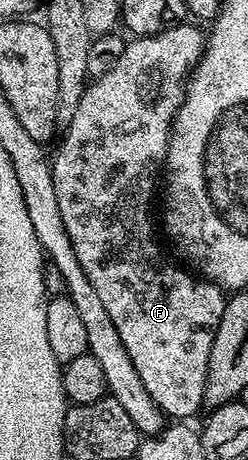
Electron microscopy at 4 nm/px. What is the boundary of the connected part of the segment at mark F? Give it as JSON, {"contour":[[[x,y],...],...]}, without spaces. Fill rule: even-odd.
{"contour":[[[182,22],[166,28],[164,32],[156,32],[153,36],[139,36],[130,39],[126,43],[123,54],[119,54],[119,62],[107,70],[107,74],[96,77],[86,87],[83,98],[79,98],[79,110],[75,110],[75,118],[63,129],[65,136],[61,140],[61,145],[57,148],[57,153],[52,153],[51,163],[53,170],[55,196],[59,202],[60,217],[63,218],[63,226],[67,230],[67,236],[75,250],[75,257],[79,260],[79,265],[83,268],[84,274],[91,282],[91,287],[99,294],[99,302],[103,302],[103,310],[107,310],[107,315],[111,317],[111,322],[115,322],[115,330],[119,330],[119,338],[131,358],[131,366],[135,366],[135,374],[139,374],[139,382],[147,390],[151,402],[159,409],[162,417],[172,418],[177,422],[185,422],[197,411],[202,411],[205,402],[205,383],[207,382],[207,366],[211,362],[211,342],[215,342],[215,330],[219,330],[219,318],[223,318],[223,310],[227,299],[223,289],[214,284],[212,280],[196,278],[193,280],[192,271],[184,272],[177,268],[173,260],[168,260],[161,253],[161,244],[157,241],[157,236],[153,233],[153,176],[145,172],[151,171],[160,173],[165,162],[165,152],[169,148],[169,133],[173,131],[173,120],[177,116],[177,111],[181,109],[181,102],[185,99],[185,85],[187,77],[197,67],[201,60],[201,54],[205,50],[207,39],[204,31],[200,32],[196,28],[196,23]]]}

